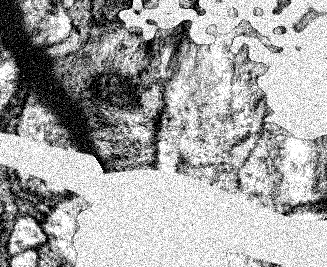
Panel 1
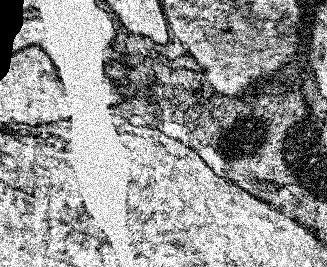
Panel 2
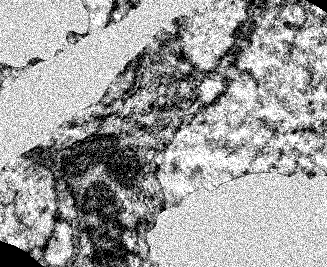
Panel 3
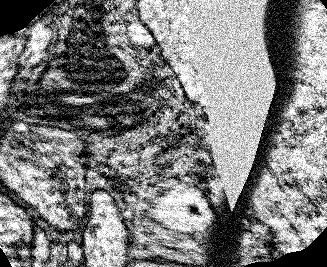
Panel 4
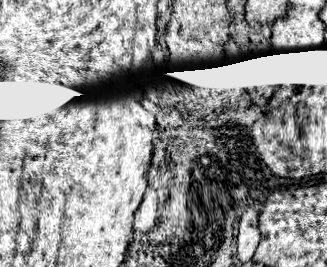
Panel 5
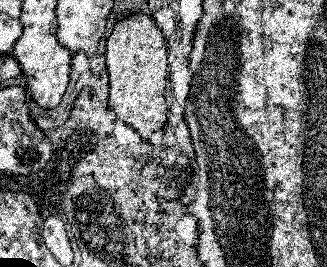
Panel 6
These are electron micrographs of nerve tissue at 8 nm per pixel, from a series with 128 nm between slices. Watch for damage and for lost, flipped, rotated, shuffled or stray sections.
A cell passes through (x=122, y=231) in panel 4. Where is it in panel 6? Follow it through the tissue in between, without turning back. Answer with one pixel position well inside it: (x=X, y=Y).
(x=46, y=66)

